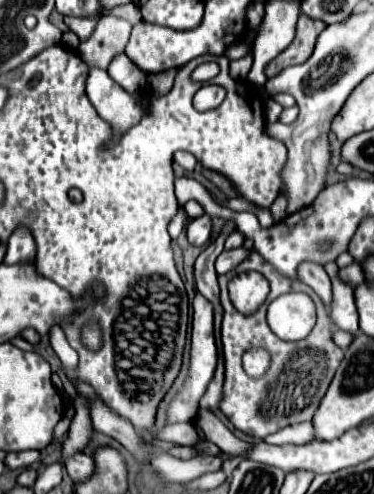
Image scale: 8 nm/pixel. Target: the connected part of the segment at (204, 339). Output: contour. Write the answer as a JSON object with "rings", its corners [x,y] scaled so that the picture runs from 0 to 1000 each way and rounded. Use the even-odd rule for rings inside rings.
{"rings":[[[527,597],[516,605],[516,670],[511,670],[511,727],[505,727],[505,755],[479,787],[479,796],[463,804],[463,812],[447,824],[447,856],[511,856],[527,844],[532,812],[553,791],[553,779],[570,771],[580,747],[580,698],[570,682],[570,617]]]}

